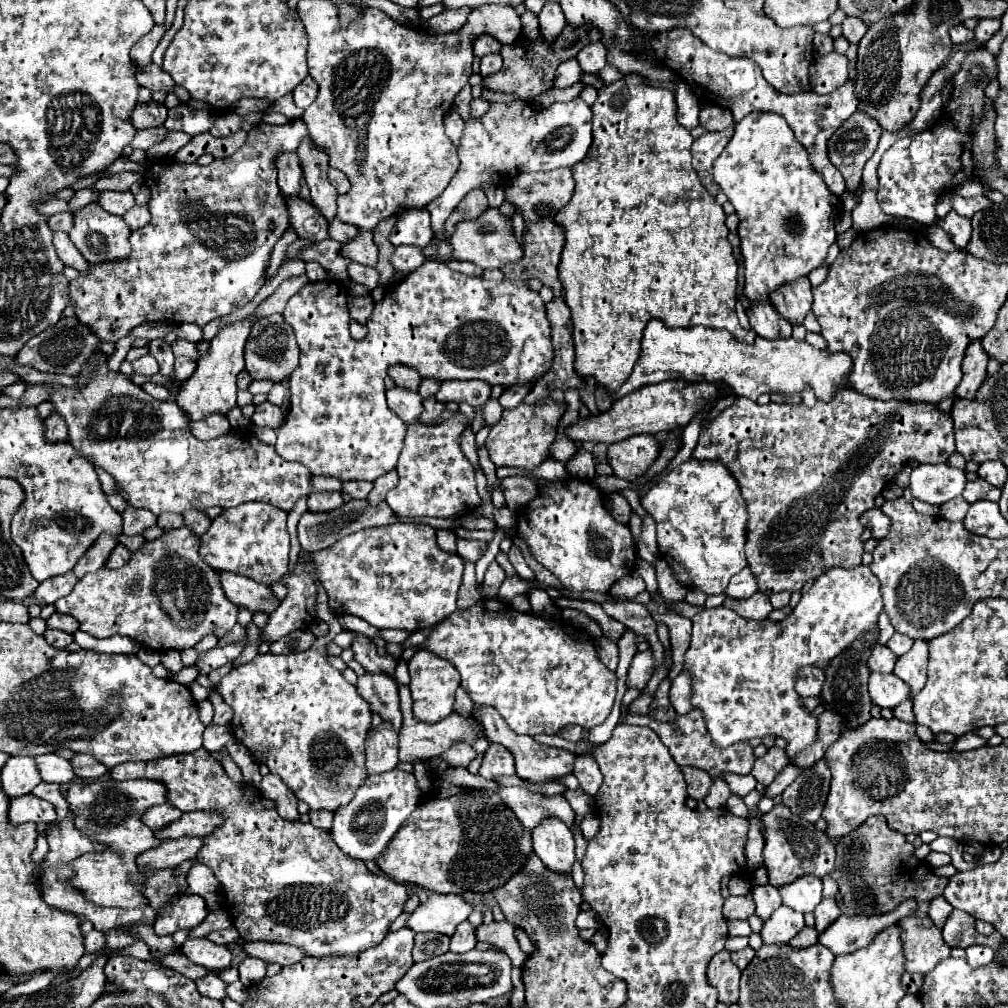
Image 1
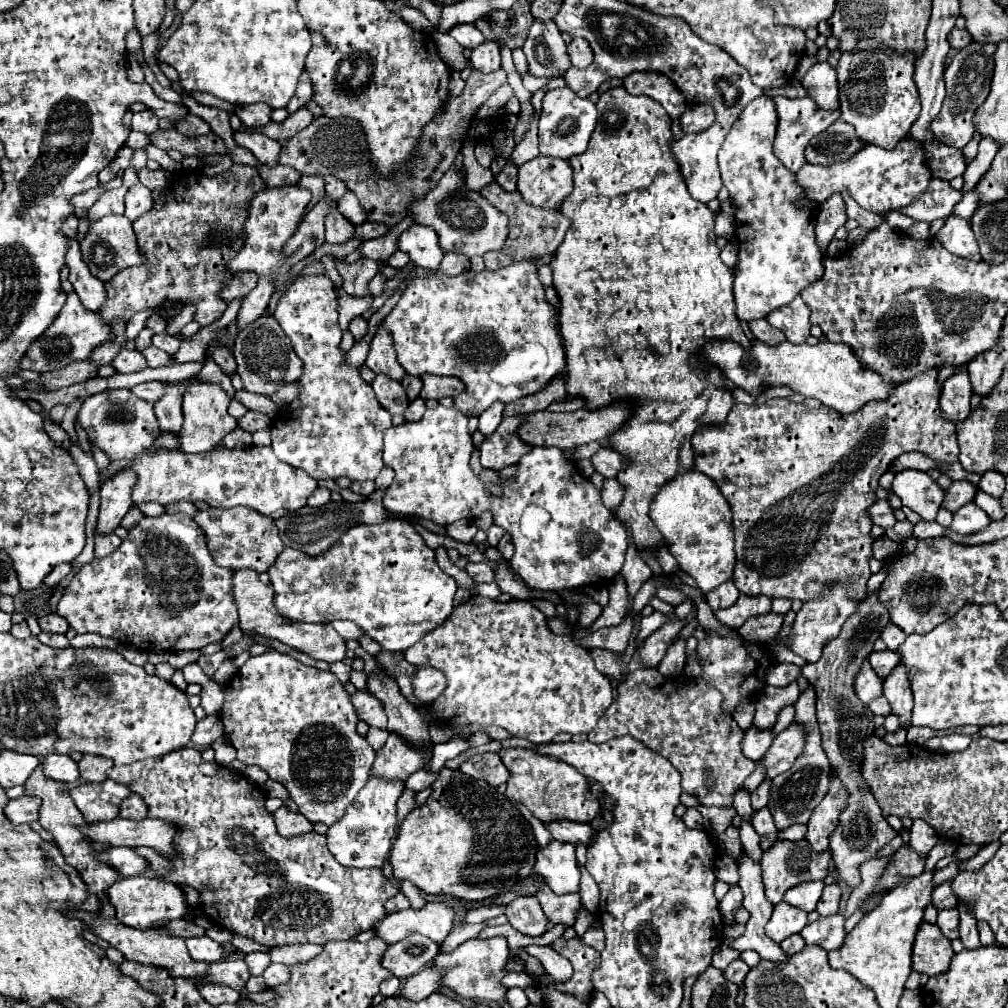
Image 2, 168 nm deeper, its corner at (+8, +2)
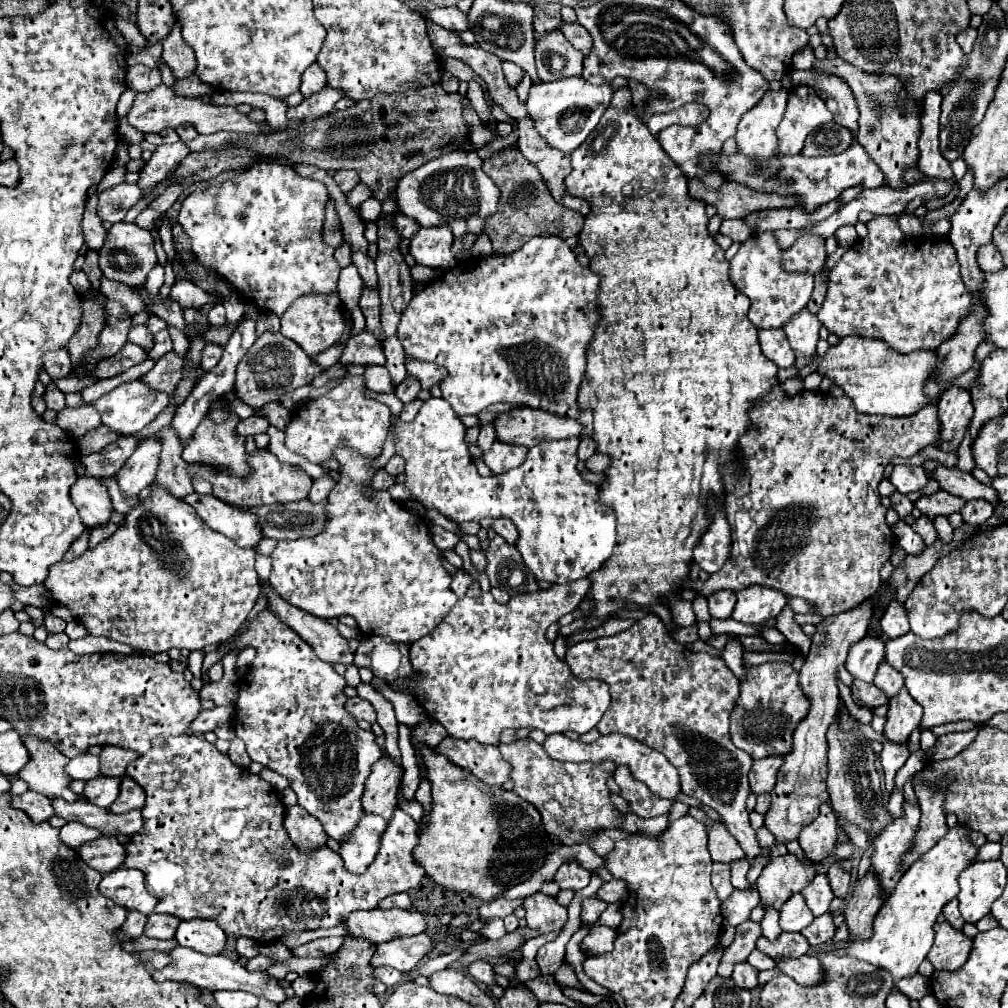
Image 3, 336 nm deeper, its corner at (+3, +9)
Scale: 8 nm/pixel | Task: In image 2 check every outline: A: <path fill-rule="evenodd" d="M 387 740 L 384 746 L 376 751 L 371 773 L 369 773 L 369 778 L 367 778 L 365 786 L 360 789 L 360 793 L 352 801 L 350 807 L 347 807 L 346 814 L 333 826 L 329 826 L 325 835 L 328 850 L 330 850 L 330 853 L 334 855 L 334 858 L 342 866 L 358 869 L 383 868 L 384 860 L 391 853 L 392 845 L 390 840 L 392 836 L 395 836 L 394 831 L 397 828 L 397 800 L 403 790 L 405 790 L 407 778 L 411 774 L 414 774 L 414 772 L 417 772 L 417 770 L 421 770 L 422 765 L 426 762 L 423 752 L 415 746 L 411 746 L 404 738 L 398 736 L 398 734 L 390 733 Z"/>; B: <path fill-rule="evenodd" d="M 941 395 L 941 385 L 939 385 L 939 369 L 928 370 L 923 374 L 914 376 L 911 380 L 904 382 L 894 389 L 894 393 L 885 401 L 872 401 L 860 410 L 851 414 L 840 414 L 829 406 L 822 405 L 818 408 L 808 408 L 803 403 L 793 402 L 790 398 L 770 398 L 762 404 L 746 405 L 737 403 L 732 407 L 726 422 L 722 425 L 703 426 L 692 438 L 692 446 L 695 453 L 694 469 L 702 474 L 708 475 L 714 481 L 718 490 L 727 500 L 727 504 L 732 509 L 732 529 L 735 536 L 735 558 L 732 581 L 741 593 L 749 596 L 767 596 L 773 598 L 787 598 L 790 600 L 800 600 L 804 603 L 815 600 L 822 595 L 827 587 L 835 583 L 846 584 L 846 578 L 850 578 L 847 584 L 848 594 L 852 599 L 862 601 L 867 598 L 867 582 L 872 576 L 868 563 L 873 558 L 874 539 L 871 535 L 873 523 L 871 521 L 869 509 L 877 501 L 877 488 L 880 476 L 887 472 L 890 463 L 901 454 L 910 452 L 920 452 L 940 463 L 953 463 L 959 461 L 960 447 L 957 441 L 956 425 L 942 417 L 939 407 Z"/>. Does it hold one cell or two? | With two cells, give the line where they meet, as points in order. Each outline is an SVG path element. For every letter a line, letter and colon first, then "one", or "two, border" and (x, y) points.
A: two, border (370, 773), (388, 780), (397, 778), (405, 782)
B: one

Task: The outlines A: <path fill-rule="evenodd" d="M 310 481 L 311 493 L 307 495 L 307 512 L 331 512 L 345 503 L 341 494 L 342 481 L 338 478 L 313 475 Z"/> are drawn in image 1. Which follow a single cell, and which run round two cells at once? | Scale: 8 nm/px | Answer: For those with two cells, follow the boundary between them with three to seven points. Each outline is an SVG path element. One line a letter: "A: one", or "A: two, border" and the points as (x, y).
A: two, border (340, 492), (337, 490), (323, 490), (311, 493)

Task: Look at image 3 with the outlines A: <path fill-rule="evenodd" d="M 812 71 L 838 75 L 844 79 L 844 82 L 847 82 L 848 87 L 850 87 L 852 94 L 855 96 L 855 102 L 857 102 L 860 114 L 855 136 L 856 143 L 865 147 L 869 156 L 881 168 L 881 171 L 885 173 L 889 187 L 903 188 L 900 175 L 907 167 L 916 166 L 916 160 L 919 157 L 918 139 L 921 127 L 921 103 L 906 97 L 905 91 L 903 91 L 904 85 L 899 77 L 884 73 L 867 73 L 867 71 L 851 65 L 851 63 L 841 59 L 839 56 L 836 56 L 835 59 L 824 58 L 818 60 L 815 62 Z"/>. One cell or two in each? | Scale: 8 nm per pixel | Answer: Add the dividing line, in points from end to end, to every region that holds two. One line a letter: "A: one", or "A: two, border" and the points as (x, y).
A: one

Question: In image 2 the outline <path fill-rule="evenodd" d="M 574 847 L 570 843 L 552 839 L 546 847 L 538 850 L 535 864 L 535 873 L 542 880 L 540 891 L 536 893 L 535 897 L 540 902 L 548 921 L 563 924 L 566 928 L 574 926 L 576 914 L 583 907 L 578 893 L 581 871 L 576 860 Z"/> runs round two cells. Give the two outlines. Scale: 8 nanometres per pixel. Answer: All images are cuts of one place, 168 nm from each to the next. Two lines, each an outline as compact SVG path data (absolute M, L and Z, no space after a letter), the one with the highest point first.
M552 839L537 852L535 873L554 894L566 895L580 890L581 871L574 847L570 843Z
M541 882L540 891L535 897L540 902L548 921L563 924L566 928L574 926L576 914L583 907L579 893L554 894L545 882Z

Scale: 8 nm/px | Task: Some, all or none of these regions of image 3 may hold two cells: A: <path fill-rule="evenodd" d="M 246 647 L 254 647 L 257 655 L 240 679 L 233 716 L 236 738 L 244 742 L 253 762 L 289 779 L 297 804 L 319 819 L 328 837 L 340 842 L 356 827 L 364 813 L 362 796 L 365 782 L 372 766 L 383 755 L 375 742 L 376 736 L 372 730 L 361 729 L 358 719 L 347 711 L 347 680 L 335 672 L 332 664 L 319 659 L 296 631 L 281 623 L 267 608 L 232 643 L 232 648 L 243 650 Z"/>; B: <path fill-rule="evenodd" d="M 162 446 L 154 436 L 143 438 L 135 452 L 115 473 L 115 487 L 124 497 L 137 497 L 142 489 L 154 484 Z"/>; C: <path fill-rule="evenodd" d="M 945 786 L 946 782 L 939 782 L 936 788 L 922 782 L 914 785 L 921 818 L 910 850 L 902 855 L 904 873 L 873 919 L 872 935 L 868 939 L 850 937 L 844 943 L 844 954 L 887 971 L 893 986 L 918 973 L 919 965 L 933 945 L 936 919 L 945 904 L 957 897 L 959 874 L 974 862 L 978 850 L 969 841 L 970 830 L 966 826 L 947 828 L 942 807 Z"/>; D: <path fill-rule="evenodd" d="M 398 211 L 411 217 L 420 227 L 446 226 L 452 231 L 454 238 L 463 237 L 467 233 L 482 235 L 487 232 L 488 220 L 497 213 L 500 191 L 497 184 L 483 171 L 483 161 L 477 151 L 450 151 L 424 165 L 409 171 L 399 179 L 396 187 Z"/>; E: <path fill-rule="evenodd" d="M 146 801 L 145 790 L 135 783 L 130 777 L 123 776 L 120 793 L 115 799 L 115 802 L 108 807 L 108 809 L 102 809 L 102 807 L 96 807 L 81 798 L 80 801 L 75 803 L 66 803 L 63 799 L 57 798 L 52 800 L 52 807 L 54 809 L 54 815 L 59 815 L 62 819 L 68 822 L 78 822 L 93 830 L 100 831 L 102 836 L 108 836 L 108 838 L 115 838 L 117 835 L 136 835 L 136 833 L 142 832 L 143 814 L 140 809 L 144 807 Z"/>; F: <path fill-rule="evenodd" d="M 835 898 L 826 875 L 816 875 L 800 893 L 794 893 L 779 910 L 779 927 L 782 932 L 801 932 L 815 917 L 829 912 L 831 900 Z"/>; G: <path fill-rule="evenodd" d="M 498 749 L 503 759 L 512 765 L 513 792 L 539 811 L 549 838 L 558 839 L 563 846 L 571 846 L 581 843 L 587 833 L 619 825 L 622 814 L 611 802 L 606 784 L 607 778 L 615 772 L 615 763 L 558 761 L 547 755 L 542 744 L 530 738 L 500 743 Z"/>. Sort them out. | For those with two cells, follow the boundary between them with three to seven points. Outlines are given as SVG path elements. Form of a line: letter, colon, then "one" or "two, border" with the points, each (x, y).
A: one
B: one
C: two, border (949, 829), (929, 850), (904, 870)
D: one
E: two, border (108, 807), (110, 810), (118, 813), (132, 808), (139, 809)
F: two, border (800, 892), (803, 900), (815, 916)
G: one

